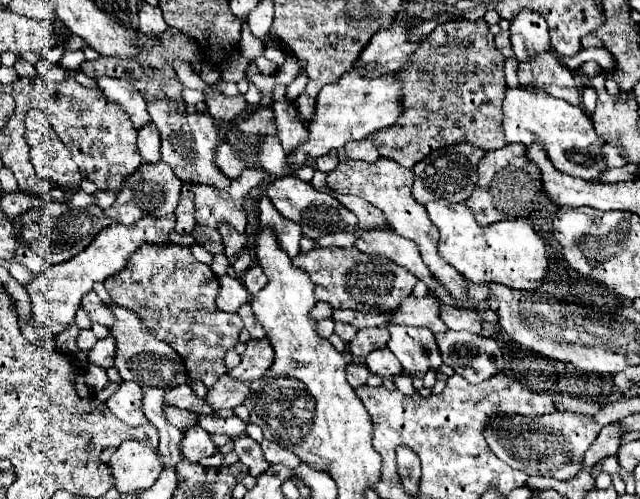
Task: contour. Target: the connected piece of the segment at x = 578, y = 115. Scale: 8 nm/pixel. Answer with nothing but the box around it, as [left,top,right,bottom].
[503,88,605,180]

